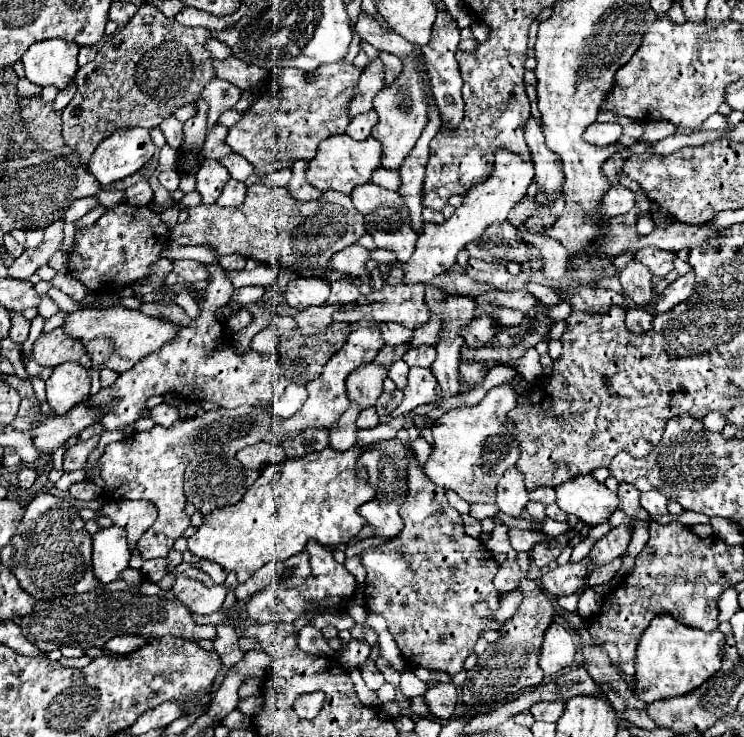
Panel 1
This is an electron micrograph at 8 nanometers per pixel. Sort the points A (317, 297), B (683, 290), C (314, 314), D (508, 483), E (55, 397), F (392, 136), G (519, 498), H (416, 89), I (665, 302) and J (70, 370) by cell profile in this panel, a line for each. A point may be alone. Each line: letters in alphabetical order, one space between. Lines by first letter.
A
B I
C
D G
E J
F H

